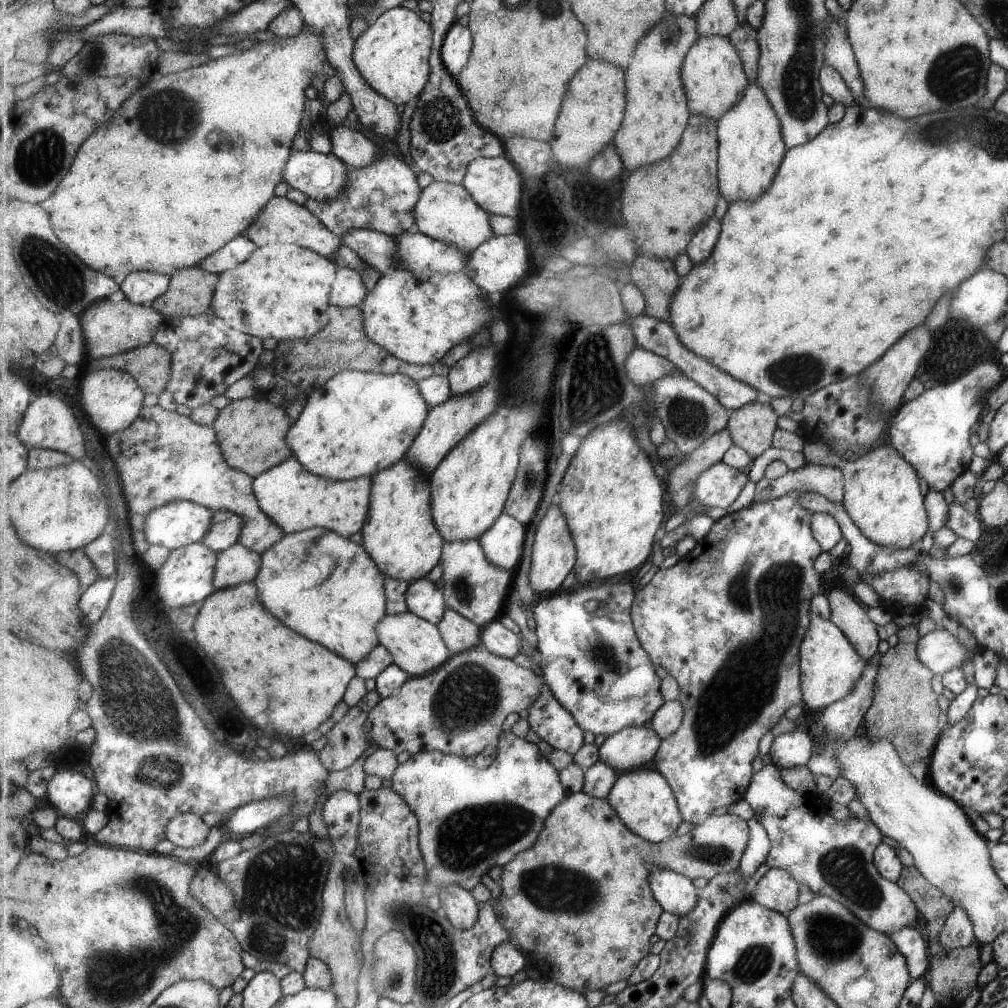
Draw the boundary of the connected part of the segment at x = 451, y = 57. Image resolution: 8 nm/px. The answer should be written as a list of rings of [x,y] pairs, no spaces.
[[[455,23],[451,30],[448,30],[441,44],[443,62],[456,78],[469,62],[469,56],[473,50],[473,32],[469,28]]]

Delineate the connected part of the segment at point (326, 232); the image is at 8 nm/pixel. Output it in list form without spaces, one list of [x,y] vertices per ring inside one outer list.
[[[274,197],[257,216],[255,222],[247,228],[244,235],[255,241],[259,247],[273,243],[293,243],[311,249],[324,257],[335,259],[342,248],[342,238],[331,232],[326,224],[305,205],[299,206],[286,197]]]

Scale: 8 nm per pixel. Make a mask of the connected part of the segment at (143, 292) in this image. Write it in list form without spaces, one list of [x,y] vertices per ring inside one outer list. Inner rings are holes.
[[[133,271],[120,284],[125,298],[138,305],[153,306],[162,294],[169,290],[172,275],[153,271]]]

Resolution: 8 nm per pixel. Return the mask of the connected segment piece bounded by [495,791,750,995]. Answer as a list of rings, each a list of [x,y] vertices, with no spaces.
[[[586,792],[570,793],[569,796],[551,813],[546,820],[546,827],[539,835],[538,842],[534,847],[520,852],[510,863],[503,867],[502,873],[502,895],[499,898],[499,905],[495,908],[498,919],[502,925],[505,925],[512,934],[512,940],[509,941],[519,950],[529,952],[529,960],[533,966],[537,966],[543,972],[544,977],[551,981],[572,988],[582,995],[593,990],[601,990],[608,984],[613,984],[618,980],[627,981],[634,973],[635,966],[639,960],[643,960],[651,952],[651,938],[655,936],[660,916],[666,911],[661,908],[653,896],[649,884],[649,871],[654,867],[665,867],[674,870],[676,873],[688,876],[690,879],[705,878],[708,881],[714,879],[717,875],[730,873],[739,870],[739,862],[747,850],[750,839],[750,828],[748,821],[743,820],[735,814],[724,813],[722,815],[708,816],[701,824],[695,825],[687,834],[671,837],[660,843],[652,843],[646,838],[635,834],[624,822],[620,814],[615,810],[611,801],[607,799],[598,799],[589,796]]]

